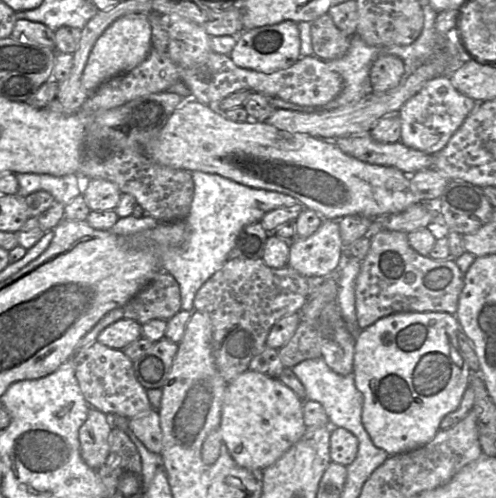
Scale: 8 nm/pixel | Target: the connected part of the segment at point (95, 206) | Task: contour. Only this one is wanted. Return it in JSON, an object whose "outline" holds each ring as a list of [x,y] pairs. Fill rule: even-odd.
{"outline":[[[79,174],[77,181],[80,192],[90,210],[115,209],[122,193],[113,182],[101,178],[85,178]]]}

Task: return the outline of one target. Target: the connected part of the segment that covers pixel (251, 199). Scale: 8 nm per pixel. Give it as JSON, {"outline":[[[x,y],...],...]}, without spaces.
{"outline":[[[201,171],[191,172],[194,193],[189,214],[183,220],[185,237],[179,245],[159,247],[162,270],[171,274],[180,289],[181,309],[192,312],[200,287],[233,255],[241,229],[279,207],[292,207],[300,202],[283,193],[254,189],[233,180]]]}

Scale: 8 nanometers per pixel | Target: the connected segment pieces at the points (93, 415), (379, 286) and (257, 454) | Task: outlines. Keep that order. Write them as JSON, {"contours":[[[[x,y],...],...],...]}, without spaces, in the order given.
{"contours":[[[[90,407],[78,436],[81,457],[92,469],[101,466],[109,453],[108,436],[112,428],[110,418],[105,413]]],[[[373,230],[371,245],[355,284],[358,331],[379,319],[401,312],[447,312],[456,315],[464,287],[464,274],[455,260],[434,260],[416,252],[405,232]]],[[[250,369],[239,374],[227,384],[219,428],[212,431],[202,444],[203,462],[215,463],[222,439],[239,466],[261,470],[271,466],[305,433],[303,402],[278,378]]]]}

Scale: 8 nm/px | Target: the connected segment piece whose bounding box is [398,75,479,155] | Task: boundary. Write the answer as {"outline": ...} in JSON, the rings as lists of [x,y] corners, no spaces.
{"outline":[[[450,75],[436,77],[429,82],[398,111],[401,119],[400,141],[407,147],[434,155],[441,151],[465,119],[477,108],[478,102],[460,93],[453,85]]]}

